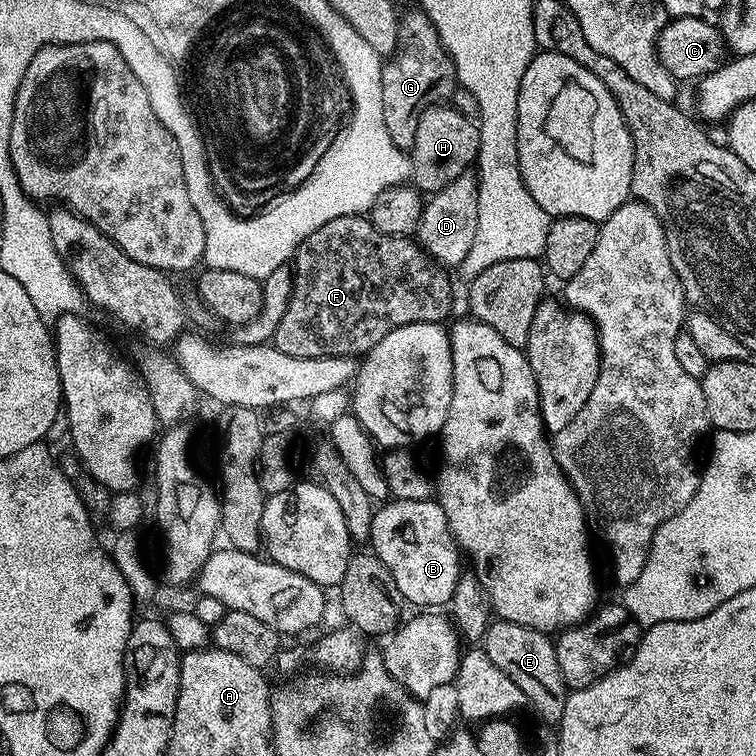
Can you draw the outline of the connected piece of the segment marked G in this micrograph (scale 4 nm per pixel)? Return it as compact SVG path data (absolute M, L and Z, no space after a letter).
M422 10L403 13L396 50L387 57L381 70L383 117L394 146L411 150L420 115L427 108L443 105L458 87L456 67L449 58L432 19Z

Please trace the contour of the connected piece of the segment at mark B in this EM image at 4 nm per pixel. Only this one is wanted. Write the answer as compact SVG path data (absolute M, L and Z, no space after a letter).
M389 499L376 508L376 517L372 519L371 551L394 574L394 583L404 595L409 605L417 604L420 610L440 610L451 605L452 595L462 575L460 559L462 553L456 543L452 529L448 527L448 519L435 499L422 502L406 502L405 500Z

